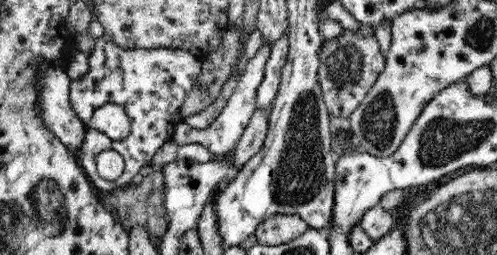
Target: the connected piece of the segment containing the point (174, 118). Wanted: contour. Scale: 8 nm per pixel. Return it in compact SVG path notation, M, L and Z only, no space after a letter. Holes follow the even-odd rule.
M103 31L94 41L95 46L87 58L87 72L70 80L68 92L69 106L84 124L79 158L87 177L97 188L103 192L125 190L131 178L143 166L151 164L155 151L173 138L175 127L182 121L181 105L187 100L187 93L195 86L201 74L202 61L183 49L121 47L107 31ZM108 102L123 105L131 117L129 136L123 140L111 140L103 134L93 133L89 126L93 111ZM105 150L118 152L125 163L123 174L110 182L101 177L95 168L95 158Z

